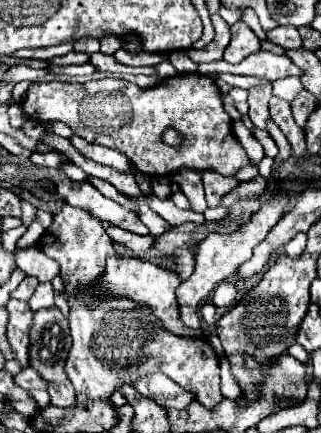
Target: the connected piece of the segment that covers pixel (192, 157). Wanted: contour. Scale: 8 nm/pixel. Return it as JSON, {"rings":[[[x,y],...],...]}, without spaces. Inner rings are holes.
{"rings":[[[178,73],[170,79],[164,79],[162,83],[142,89],[130,81],[122,79],[98,79],[88,83],[62,83],[62,81],[48,81],[48,83],[32,83],[24,101],[22,109],[28,119],[36,123],[52,123],[62,121],[72,131],[76,131],[80,137],[84,137],[90,143],[112,147],[120,153],[124,153],[132,165],[148,175],[148,177],[164,177],[178,169],[196,169],[196,171],[216,171],[226,177],[234,177],[242,167],[250,165],[250,159],[238,139],[232,133],[232,119],[222,107],[222,95],[214,83],[212,77],[202,73]],[[166,129],[176,129],[184,135],[184,143],[178,147],[170,147],[162,143],[162,133]]]}

